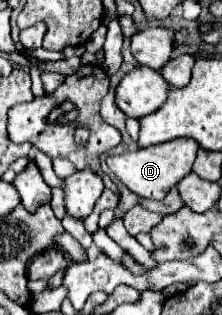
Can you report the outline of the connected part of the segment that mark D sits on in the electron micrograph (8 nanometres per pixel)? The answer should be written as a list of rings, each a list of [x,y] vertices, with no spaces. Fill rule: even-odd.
[[[172,139],[166,143],[154,145],[154,147],[138,149],[134,153],[122,153],[122,155],[108,157],[106,163],[108,163],[110,171],[130,191],[138,193],[140,197],[148,197],[148,199],[164,199],[168,195],[168,191],[174,185],[178,185],[178,181],[192,171],[198,149],[200,149],[200,145],[194,139]]]

